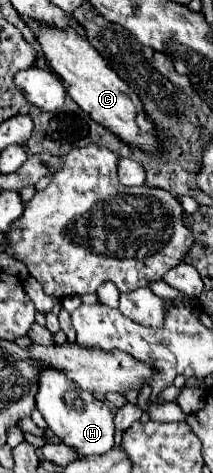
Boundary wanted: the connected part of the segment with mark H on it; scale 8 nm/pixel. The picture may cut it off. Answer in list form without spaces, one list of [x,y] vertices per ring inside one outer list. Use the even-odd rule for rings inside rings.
[[[51,366],[39,368],[39,390],[37,390],[37,410],[45,416],[49,430],[63,440],[63,444],[69,444],[77,448],[83,456],[93,454],[105,454],[113,448],[113,414],[107,408],[105,402],[95,398],[93,394],[81,390],[75,382],[69,382],[65,378],[63,370],[53,370]]]

